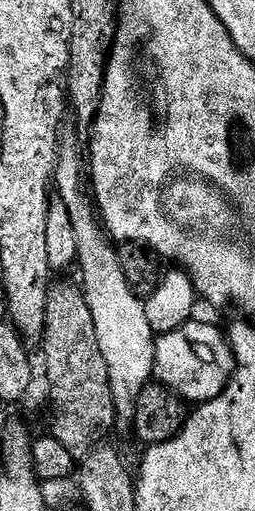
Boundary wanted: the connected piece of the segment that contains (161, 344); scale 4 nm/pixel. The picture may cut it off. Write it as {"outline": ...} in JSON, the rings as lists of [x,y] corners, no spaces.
{"outline":[[[192,321],[156,338],[154,378],[188,404],[198,405],[216,399],[226,389],[235,369],[235,352],[222,326]]]}

